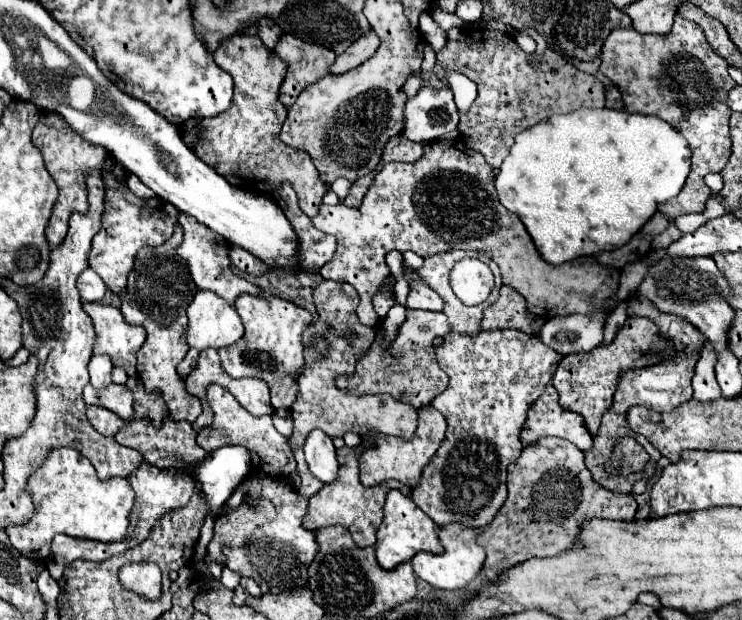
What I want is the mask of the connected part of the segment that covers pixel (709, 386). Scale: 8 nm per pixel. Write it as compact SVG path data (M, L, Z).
M705 339L701 357L695 367L693 397L699 401L715 401L721 397L721 389L715 379L715 351L713 351L713 345L709 339Z

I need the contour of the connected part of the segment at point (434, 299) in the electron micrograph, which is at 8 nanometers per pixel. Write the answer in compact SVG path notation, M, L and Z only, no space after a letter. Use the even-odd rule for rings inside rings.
M409 275L409 279L413 279L411 285L411 293L407 299L407 307L409 309L427 309L427 311L443 311L445 309L445 301L431 291L427 285L423 285L423 281L417 279L417 275Z

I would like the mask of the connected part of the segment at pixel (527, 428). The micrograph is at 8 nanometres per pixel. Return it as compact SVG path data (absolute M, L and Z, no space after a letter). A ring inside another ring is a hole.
M549 385L545 393L529 407L529 415L521 431L521 443L531 445L541 437L561 437L577 445L581 451L593 449L593 439L585 429L583 417L565 411L557 399L557 389Z

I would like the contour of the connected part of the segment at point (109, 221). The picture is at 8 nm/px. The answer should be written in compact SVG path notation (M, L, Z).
M107 173L103 181L105 181L105 211L101 217L101 229L93 237L89 267L101 275L101 279L113 293L121 293L127 285L129 273L133 271L137 251L141 247L163 245L173 235L179 211L171 203L167 203L167 211L165 211L165 201L159 197L151 197L151 199L137 197L127 185L123 185L111 173Z

